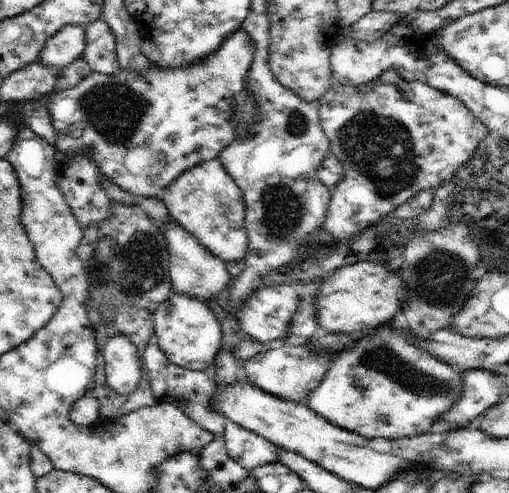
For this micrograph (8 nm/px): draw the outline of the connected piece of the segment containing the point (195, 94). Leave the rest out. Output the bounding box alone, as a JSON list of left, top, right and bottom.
[45,29,255,197]

